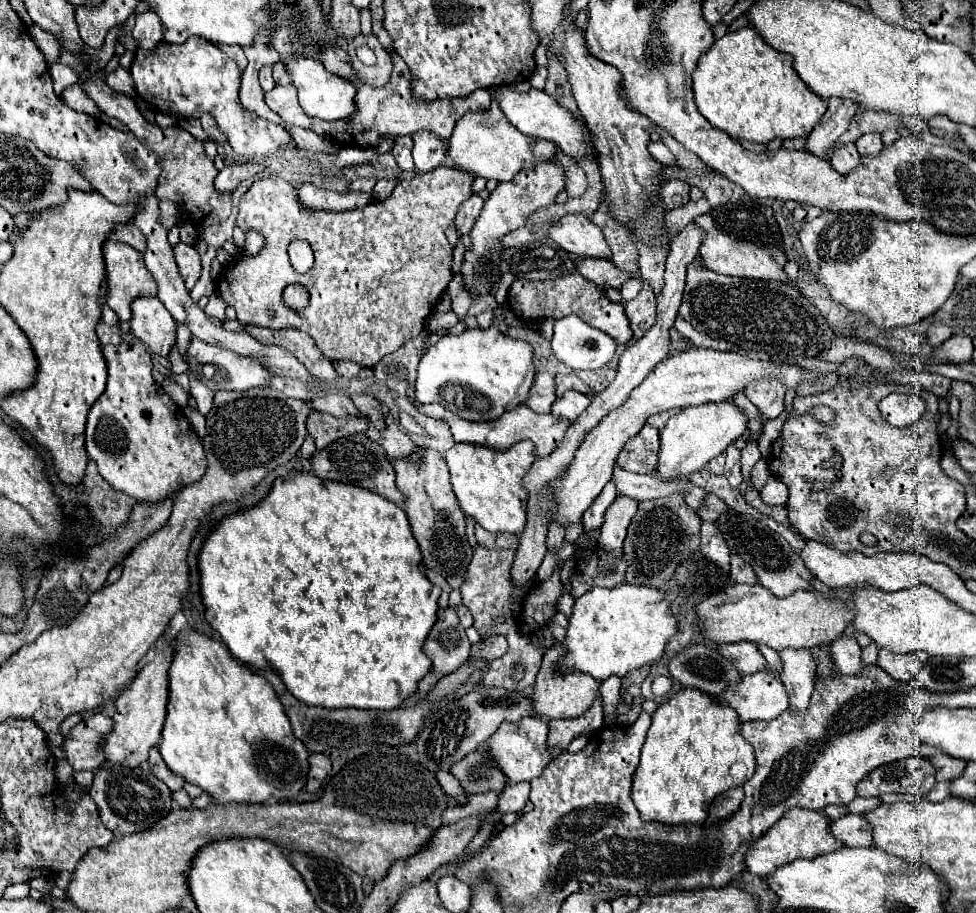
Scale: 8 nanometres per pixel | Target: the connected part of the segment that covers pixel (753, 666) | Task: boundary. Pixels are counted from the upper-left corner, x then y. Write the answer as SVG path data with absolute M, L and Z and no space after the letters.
M733 642L717 648L723 658L729 658L737 666L739 674L755 674L767 666L765 658L751 642Z

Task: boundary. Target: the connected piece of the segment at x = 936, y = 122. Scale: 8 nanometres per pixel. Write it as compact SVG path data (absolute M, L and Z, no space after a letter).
M937 116L937 118L931 118L929 122L927 122L931 128L937 128L937 130L943 130L943 132L947 132L947 134L955 134L957 132L957 126L949 120L949 118L941 118L941 116Z

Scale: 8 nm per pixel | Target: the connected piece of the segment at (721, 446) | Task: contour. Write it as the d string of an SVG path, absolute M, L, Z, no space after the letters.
M725 400L721 404L701 404L681 408L671 416L661 428L661 450L657 474L663 478L687 478L691 472L703 468L711 458L725 452L725 448L747 432L747 414L733 402Z

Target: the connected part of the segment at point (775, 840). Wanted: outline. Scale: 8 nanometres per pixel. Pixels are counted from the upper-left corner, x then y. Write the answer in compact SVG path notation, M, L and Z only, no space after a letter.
M805 808L787 810L781 816L781 820L777 820L765 832L765 836L761 836L755 842L753 850L745 858L747 870L757 876L767 876L773 870L777 870L779 866L789 864L797 858L817 858L821 854L835 852L835 850L843 848L841 842L837 842L837 838L833 838L833 834L829 834L829 826L831 826L831 820L823 814L823 810L805 810Z

